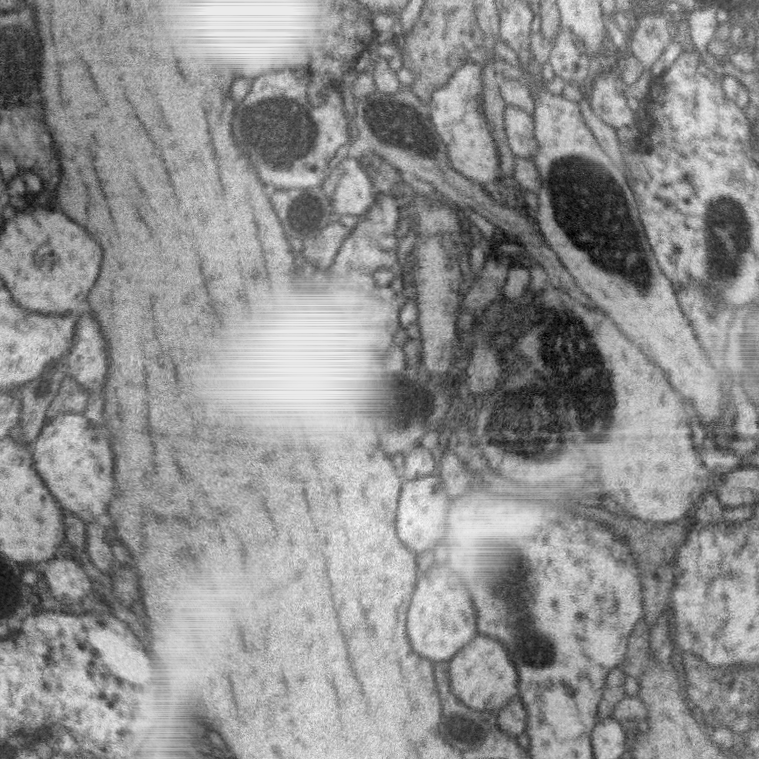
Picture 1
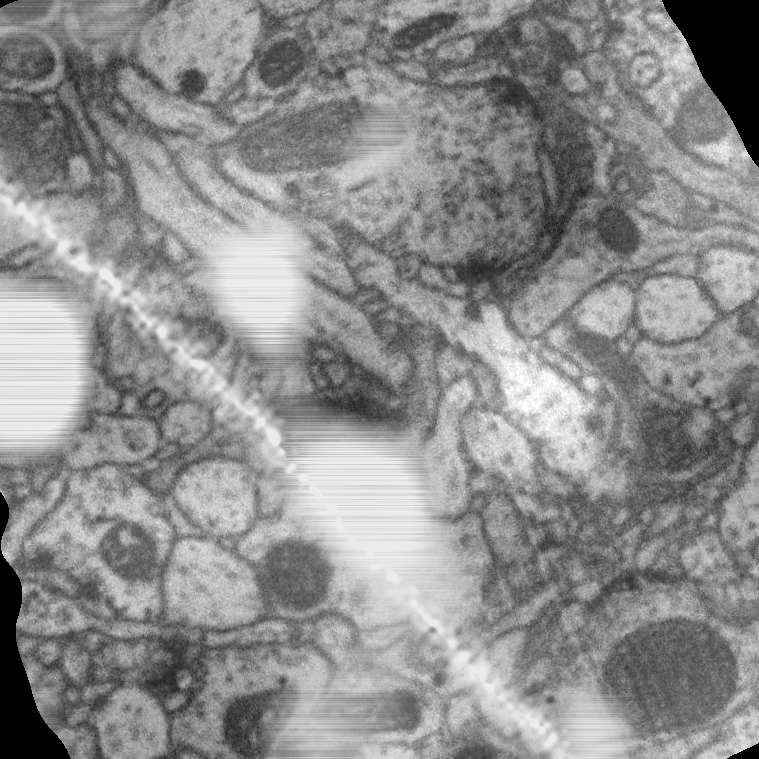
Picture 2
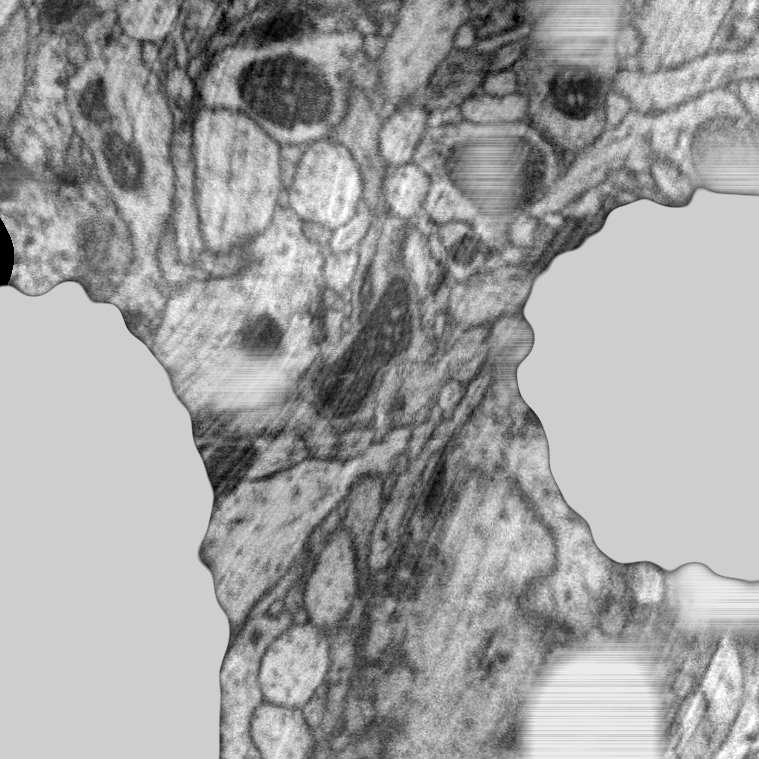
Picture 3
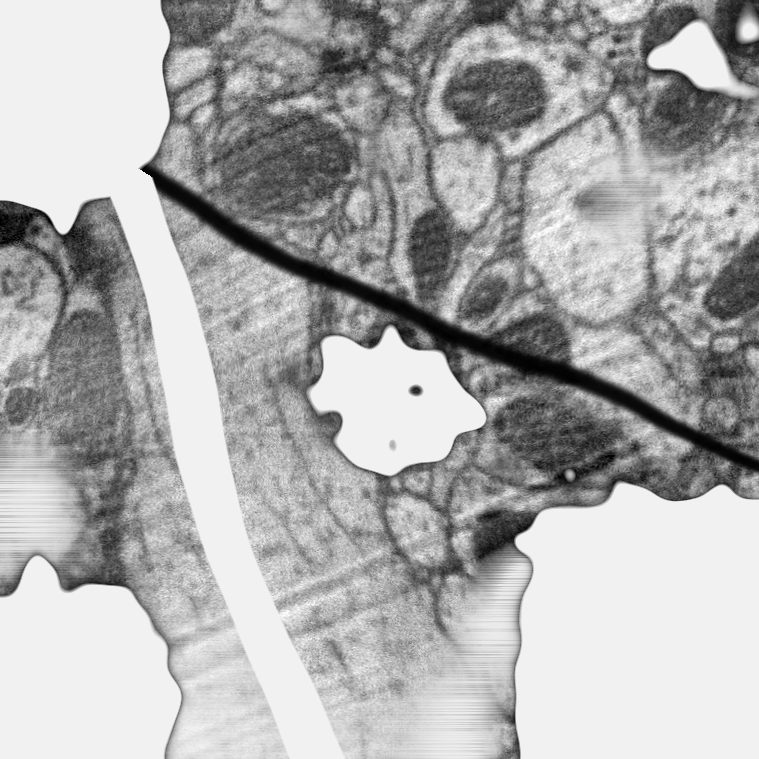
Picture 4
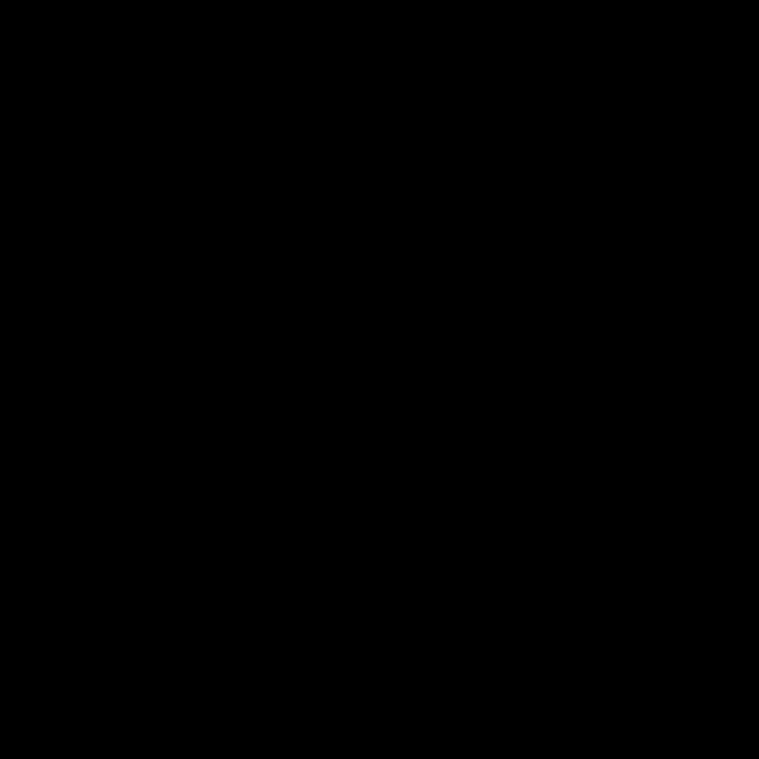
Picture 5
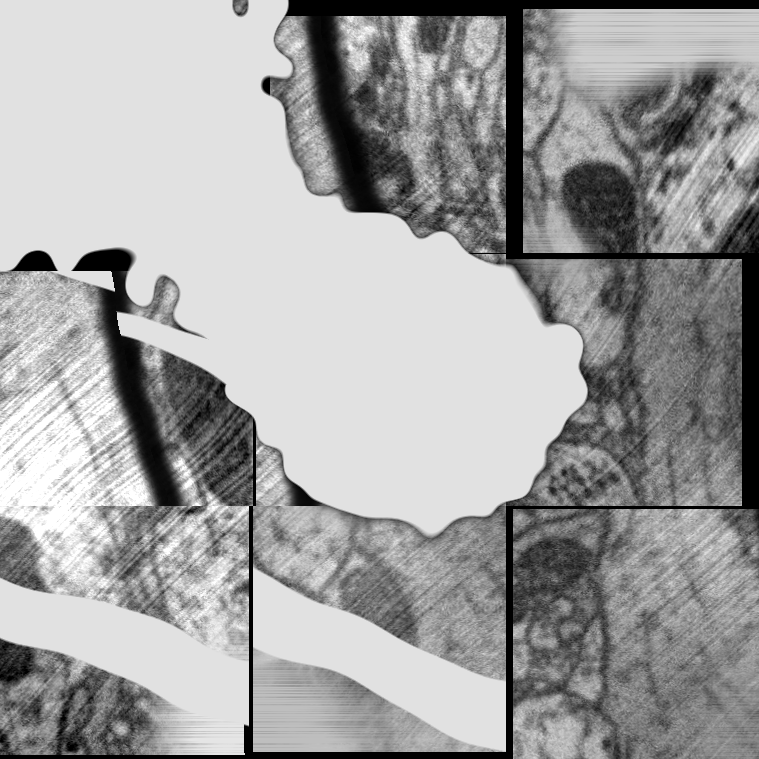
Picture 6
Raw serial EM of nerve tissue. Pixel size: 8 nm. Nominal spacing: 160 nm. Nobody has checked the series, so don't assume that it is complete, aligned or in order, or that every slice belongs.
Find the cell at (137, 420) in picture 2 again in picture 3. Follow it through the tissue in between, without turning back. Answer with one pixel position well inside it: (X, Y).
(399, 134)

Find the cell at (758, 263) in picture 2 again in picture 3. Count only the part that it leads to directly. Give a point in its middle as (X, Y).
(281, 738)

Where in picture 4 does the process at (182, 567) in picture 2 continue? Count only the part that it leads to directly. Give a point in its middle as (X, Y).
(591, 236)

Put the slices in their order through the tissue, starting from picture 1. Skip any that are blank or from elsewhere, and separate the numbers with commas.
1, 6, 4, 3, 2

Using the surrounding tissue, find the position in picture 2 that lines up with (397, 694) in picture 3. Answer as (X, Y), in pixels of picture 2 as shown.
(644, 213)

